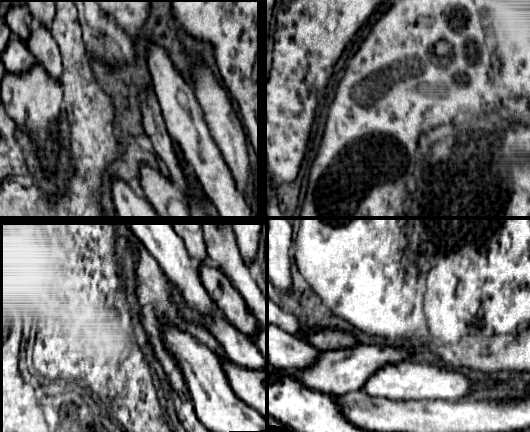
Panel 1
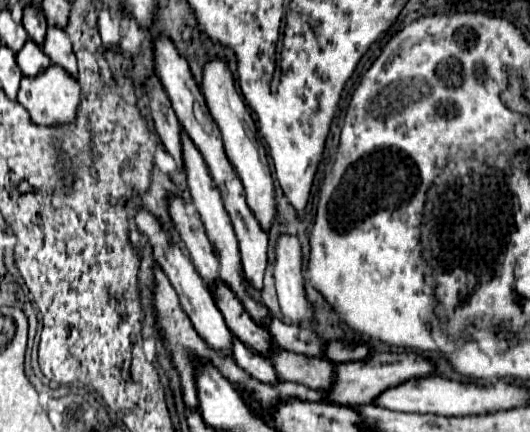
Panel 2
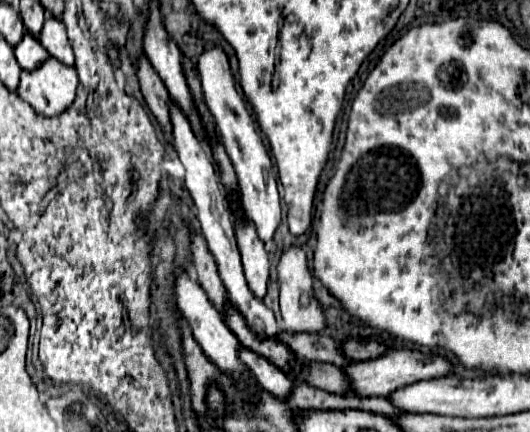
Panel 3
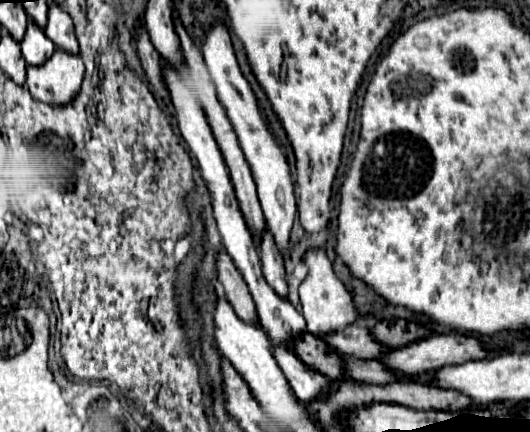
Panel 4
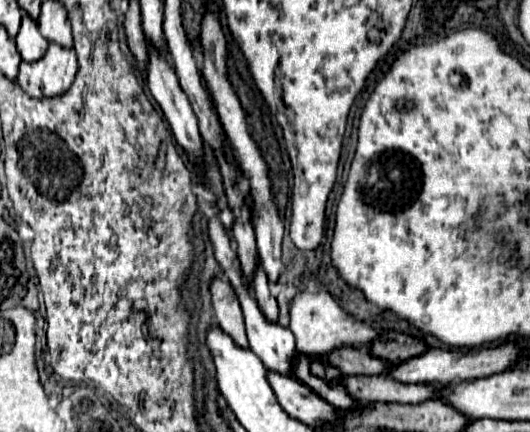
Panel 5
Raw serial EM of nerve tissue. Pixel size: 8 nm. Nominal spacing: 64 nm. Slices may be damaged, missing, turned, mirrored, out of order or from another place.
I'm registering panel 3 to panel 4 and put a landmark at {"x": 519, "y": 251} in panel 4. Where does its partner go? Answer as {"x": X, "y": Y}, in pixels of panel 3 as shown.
{"x": 502, "y": 270}

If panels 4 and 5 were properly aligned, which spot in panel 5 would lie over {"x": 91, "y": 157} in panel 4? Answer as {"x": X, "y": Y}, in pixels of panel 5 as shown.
{"x": 82, "y": 161}

